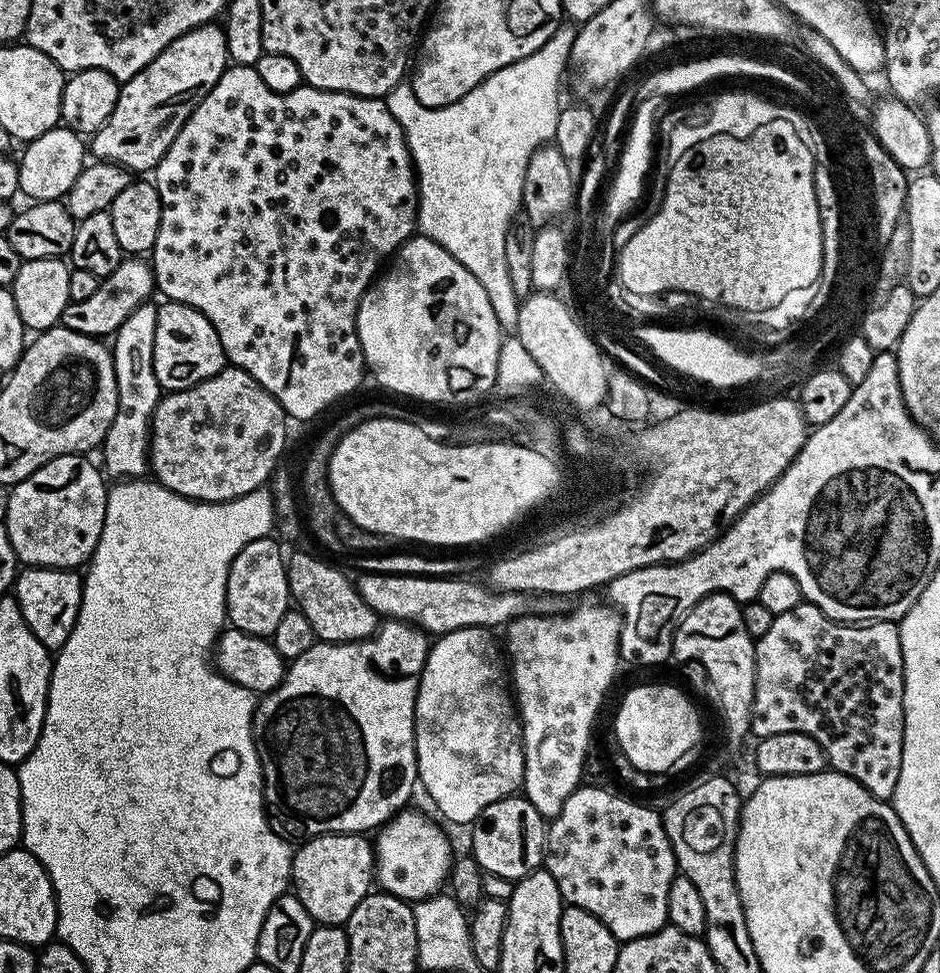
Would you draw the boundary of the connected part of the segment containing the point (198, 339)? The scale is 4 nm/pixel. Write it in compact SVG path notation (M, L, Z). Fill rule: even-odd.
M164 302L157 307L156 313L158 314L158 326L154 330L154 374L158 374L161 389L177 392L183 388L194 386L225 368L226 357L222 350L222 342L214 330L214 326L201 312L185 304Z

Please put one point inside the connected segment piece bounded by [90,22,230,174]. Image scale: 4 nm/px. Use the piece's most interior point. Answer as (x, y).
(152, 107)

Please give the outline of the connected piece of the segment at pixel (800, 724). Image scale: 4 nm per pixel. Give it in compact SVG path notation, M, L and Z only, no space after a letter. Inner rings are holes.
M801 602L794 610L786 610L773 615L770 630L756 646L756 685L754 686L754 702L752 703L753 737L770 734L810 734L824 751L831 771L841 772L854 778L874 798L885 802L891 801L894 786L898 786L898 774L902 770L902 746L904 745L904 659L902 658L902 642L900 641L900 625L891 620L874 620L871 622L841 622L831 620L816 604Z

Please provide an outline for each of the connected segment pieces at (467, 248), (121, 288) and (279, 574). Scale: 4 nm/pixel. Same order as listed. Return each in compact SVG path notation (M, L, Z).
M568 27L557 28L541 48L534 50L534 54L510 66L502 66L502 70L487 76L470 90L470 94L458 98L458 102L450 102L450 106L422 106L422 102L414 98L414 90L408 82L395 84L386 97L390 114L394 114L398 126L402 126L416 170L419 231L440 243L455 260L466 266L466 270L470 270L470 274L474 274L474 278L478 278L482 290L486 290L486 298L490 298L490 306L494 306L494 314L504 326L515 325L522 303L521 297L514 294L506 270L506 234L521 211L522 182L534 150L555 138L562 109L560 79L564 76L564 67L569 67L576 37L576 28Z
M125 258L110 275L103 277L90 298L83 302L69 302L66 310L60 315L60 324L74 330L78 334L86 334L97 338L111 337L138 310L138 306L153 295L156 279L152 273L152 265L144 258Z
M265 538L250 542L234 558L226 582L227 623L231 627L265 638L278 630L278 622L290 610L288 566L280 549L275 539Z

